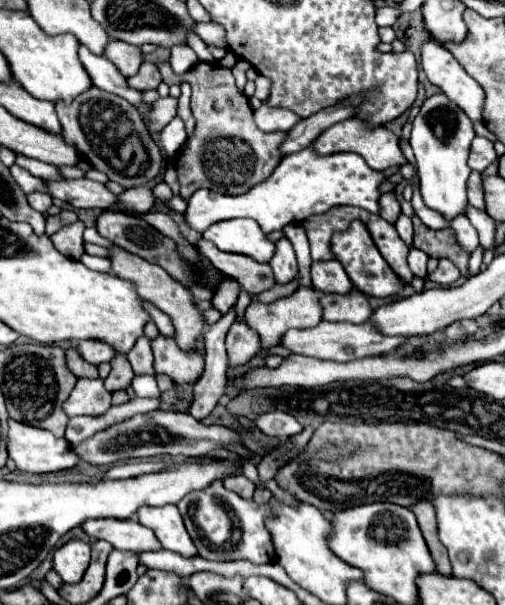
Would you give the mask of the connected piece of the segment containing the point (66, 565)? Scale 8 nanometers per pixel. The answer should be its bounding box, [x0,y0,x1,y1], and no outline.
[53,539,91,585]

